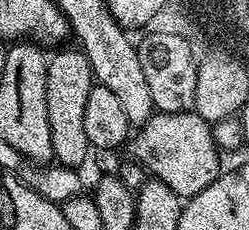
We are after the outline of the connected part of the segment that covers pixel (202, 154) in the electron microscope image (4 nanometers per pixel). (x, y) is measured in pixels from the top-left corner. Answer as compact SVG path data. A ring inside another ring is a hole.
M196 110L183 113L163 113L157 111L145 123L140 124L141 131L132 140L132 158L136 159L152 178L163 181L171 190L188 201L203 193L222 174L222 152L213 140L213 128Z

